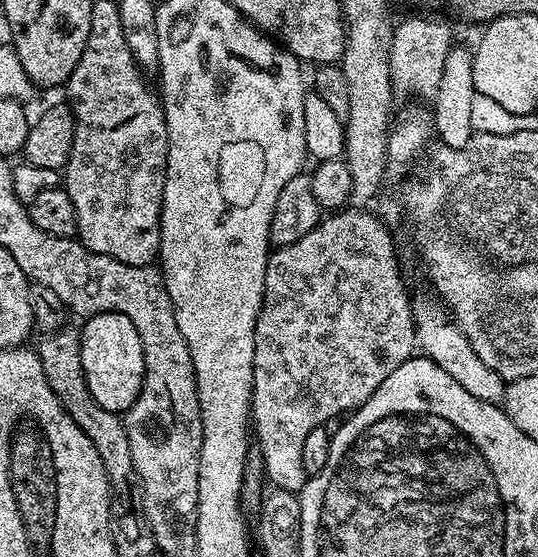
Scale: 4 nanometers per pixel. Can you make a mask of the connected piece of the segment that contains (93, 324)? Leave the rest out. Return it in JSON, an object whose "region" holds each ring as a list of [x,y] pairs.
{"region":[[[97,313],[82,325],[85,326],[79,329],[81,358],[87,387],[99,407],[123,415],[135,403],[145,374],[139,331],[135,331],[135,323],[131,323],[127,315],[118,313]]]}

